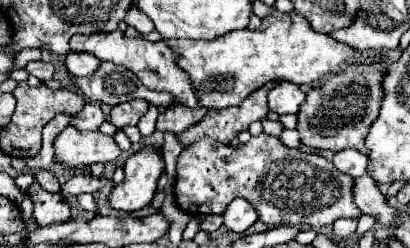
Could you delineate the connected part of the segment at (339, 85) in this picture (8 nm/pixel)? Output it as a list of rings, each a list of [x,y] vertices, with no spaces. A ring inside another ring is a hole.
[[[383,58],[373,60],[371,64],[349,64],[345,70],[333,74],[327,82],[307,92],[305,102],[297,112],[297,132],[301,144],[315,150],[345,150],[355,148],[367,154],[365,136],[379,116],[383,94],[383,78],[387,74],[387,64]]]

